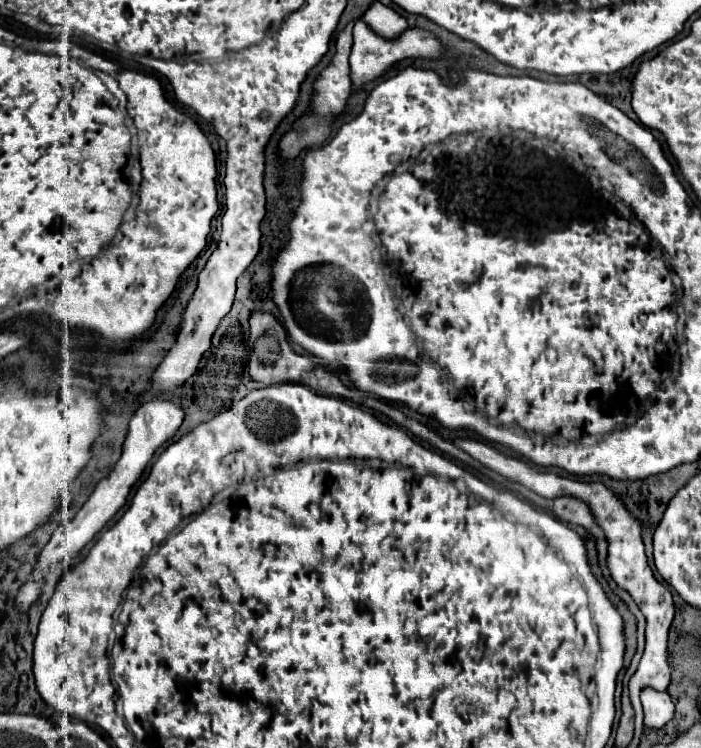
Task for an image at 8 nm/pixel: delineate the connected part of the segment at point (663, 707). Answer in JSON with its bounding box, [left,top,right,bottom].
[641,689,675,729]

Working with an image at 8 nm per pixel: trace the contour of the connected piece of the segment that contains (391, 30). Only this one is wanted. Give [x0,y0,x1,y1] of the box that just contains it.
[361,1,407,41]

